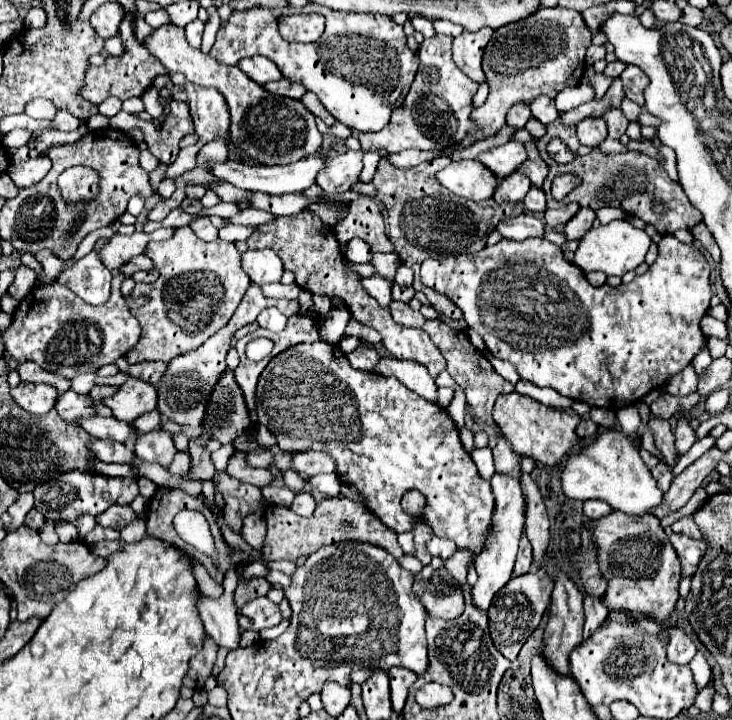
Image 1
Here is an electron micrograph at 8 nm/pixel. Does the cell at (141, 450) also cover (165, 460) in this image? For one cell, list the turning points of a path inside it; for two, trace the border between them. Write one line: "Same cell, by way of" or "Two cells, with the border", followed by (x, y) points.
Same cell, by way of (153, 457)

